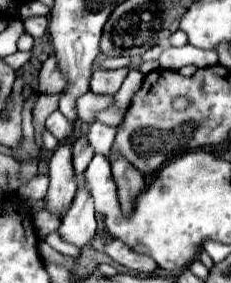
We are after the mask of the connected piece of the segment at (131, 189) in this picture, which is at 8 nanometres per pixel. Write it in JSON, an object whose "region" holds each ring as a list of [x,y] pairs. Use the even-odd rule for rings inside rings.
{"region":[[[117,156],[111,162],[111,168],[113,168],[113,178],[117,182],[121,208],[125,210],[125,214],[129,214],[135,196],[145,188],[145,180],[143,180],[141,172],[135,166],[131,166],[123,156]]]}

